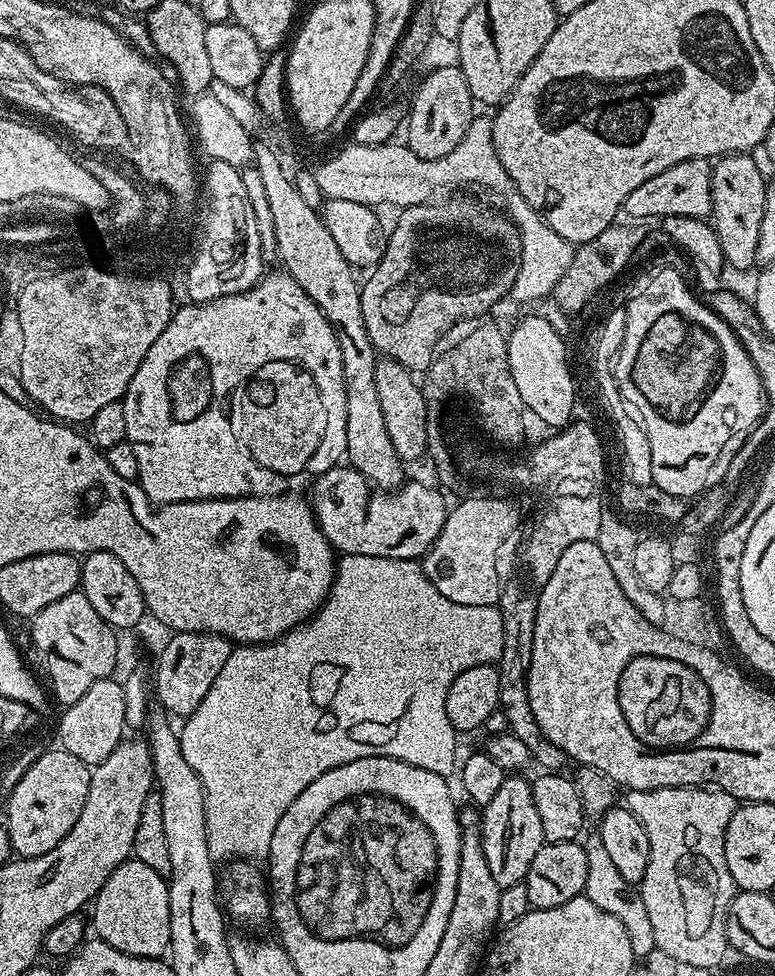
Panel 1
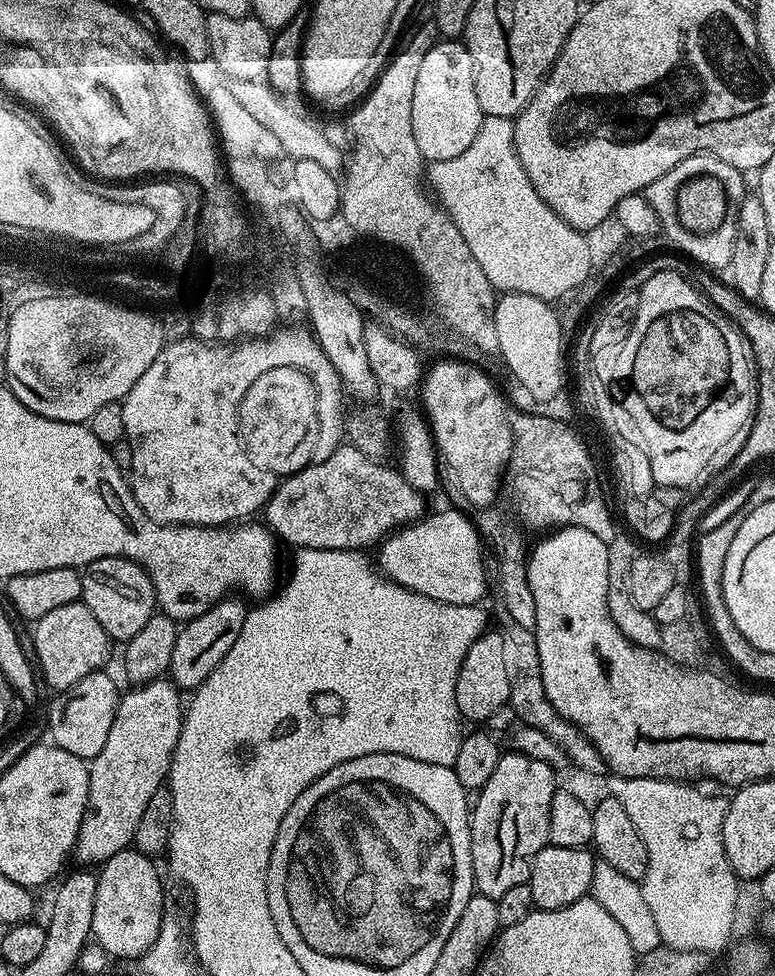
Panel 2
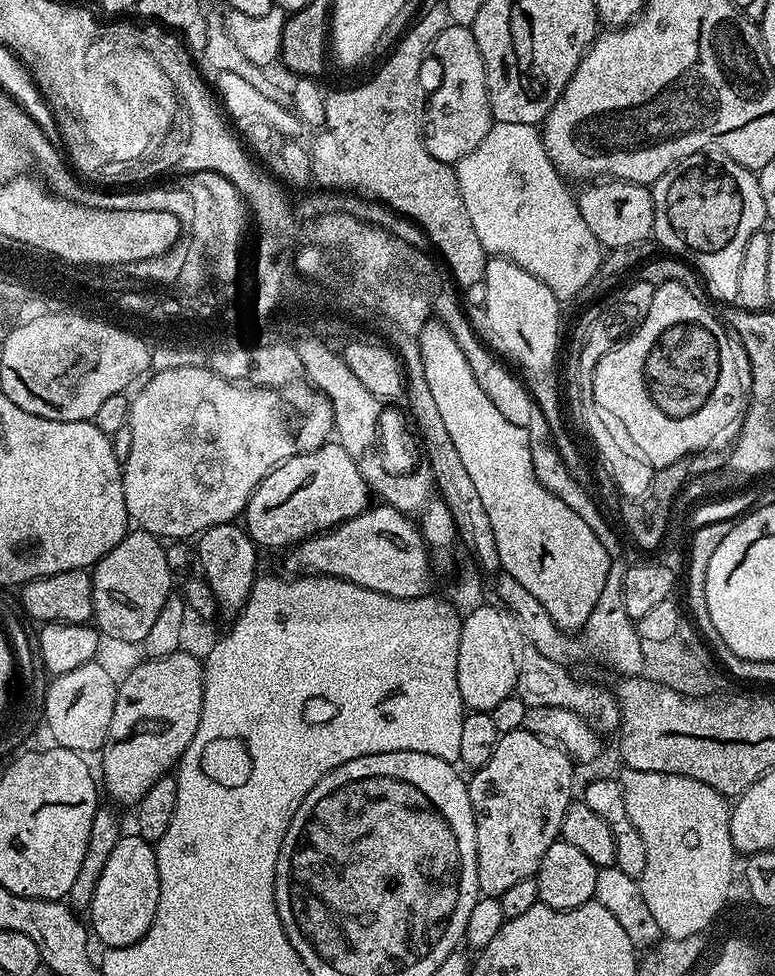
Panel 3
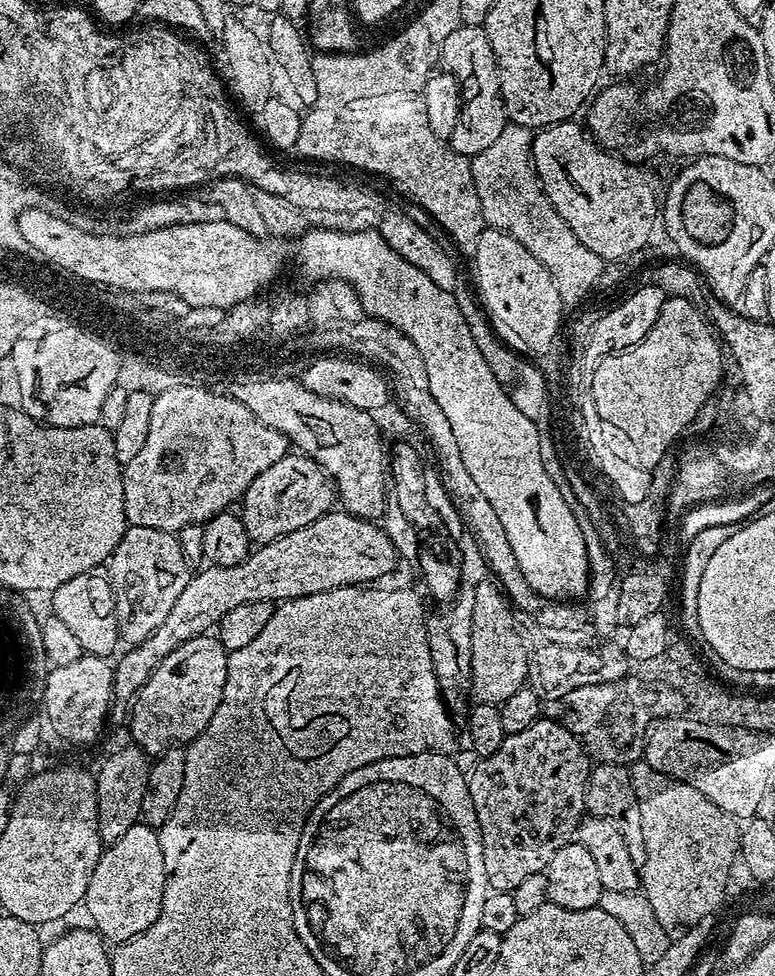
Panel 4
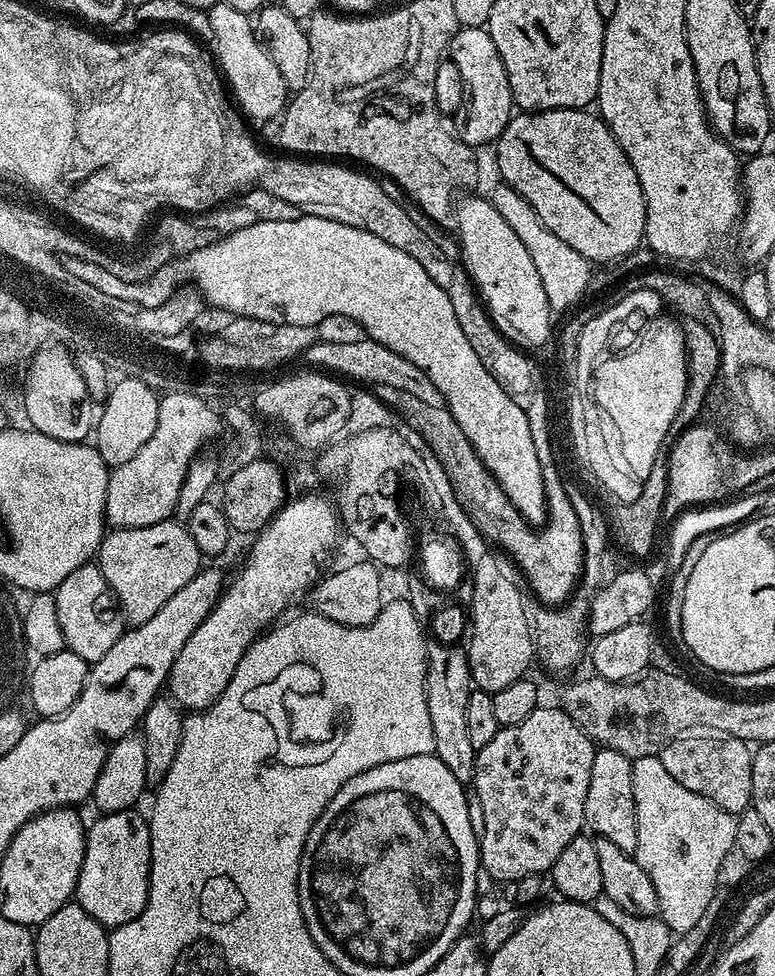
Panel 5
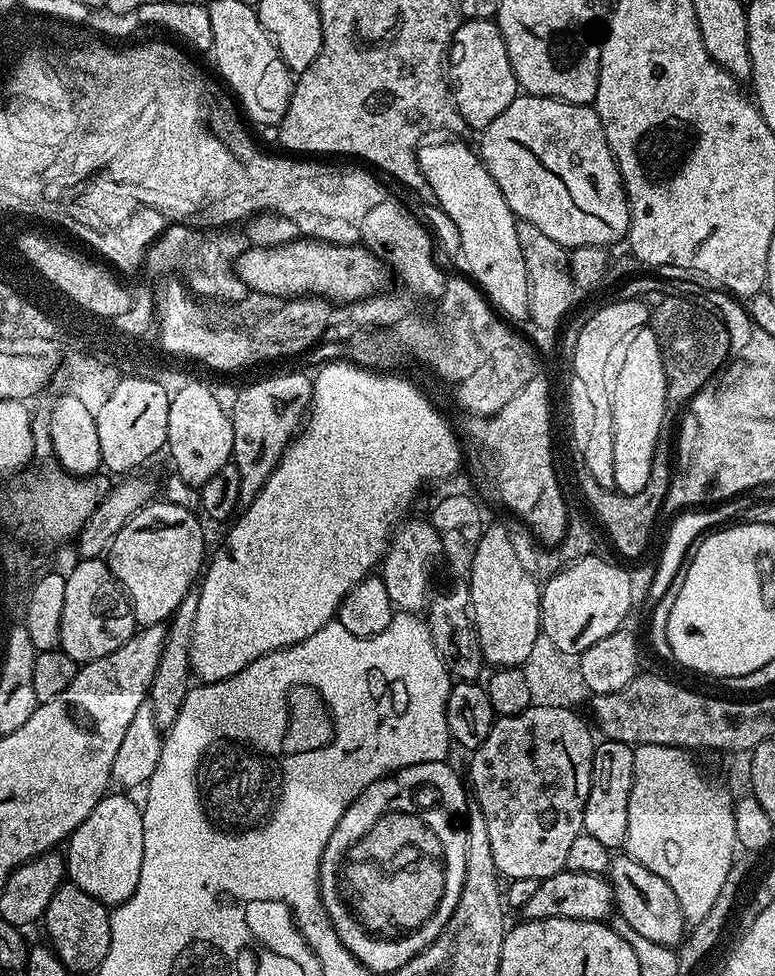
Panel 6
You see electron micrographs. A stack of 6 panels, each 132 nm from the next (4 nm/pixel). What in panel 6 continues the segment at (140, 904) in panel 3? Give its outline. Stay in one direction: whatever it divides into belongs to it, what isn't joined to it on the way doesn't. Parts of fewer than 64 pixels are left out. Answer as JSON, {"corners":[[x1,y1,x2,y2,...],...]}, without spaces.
{"corners":[[105,794,66,841,67,879,105,906,126,902,136,892,144,849,141,805,128,797,131,795,112,795]]}

